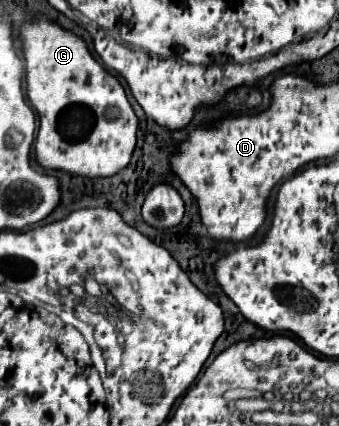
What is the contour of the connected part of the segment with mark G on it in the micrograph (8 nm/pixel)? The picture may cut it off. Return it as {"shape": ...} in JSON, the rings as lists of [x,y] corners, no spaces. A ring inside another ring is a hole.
{"shape":[[[48,19],[30,21],[22,27],[22,43],[26,67],[36,67],[26,75],[28,81],[28,99],[38,111],[40,129],[36,135],[36,159],[46,169],[60,169],[70,175],[82,177],[110,177],[122,171],[132,157],[136,147],[136,129],[138,117],[132,111],[132,105],[124,93],[120,81],[110,75],[86,49],[86,43],[70,31],[64,31]]]}

